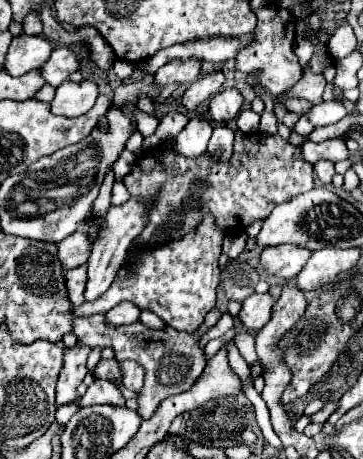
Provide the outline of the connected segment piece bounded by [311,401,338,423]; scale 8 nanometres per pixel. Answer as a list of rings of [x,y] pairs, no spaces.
[[[338,401],[331,402],[324,407],[324,409],[312,415],[312,423],[324,423],[328,420],[329,416],[338,408]]]

